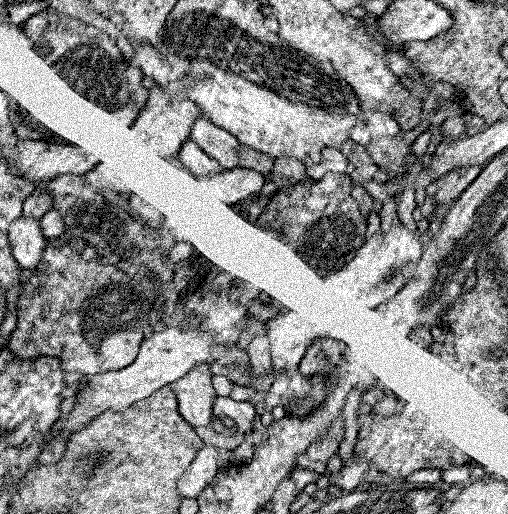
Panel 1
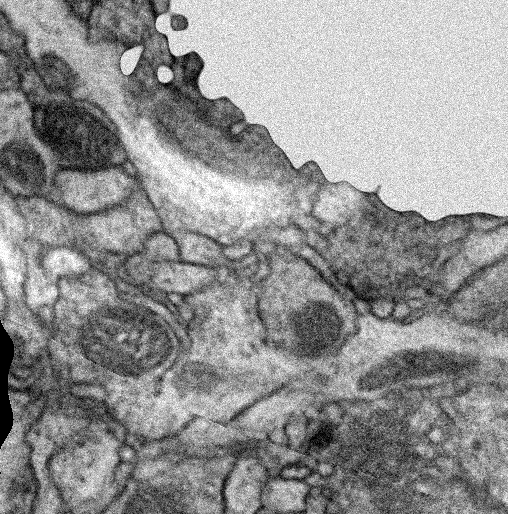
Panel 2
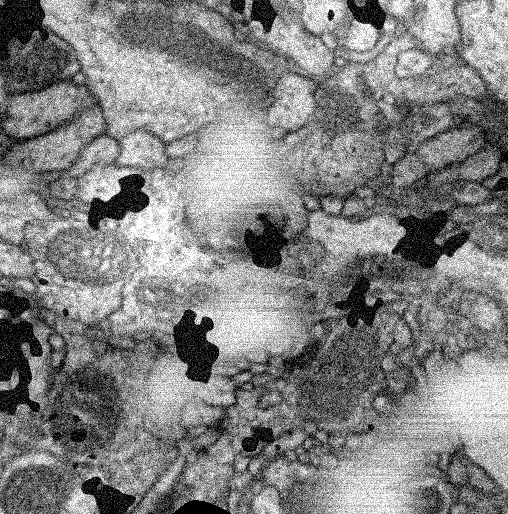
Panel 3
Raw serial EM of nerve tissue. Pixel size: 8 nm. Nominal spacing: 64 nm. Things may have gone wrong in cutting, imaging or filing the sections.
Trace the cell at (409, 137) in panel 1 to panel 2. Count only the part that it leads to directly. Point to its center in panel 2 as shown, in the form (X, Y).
(342, 201)

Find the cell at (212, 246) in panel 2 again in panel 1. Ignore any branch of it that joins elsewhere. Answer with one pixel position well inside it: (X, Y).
(217, 142)

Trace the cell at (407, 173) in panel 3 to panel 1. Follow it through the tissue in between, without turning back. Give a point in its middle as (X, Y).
(449, 188)

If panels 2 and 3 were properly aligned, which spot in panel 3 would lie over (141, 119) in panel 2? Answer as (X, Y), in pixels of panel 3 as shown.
(95, 32)

